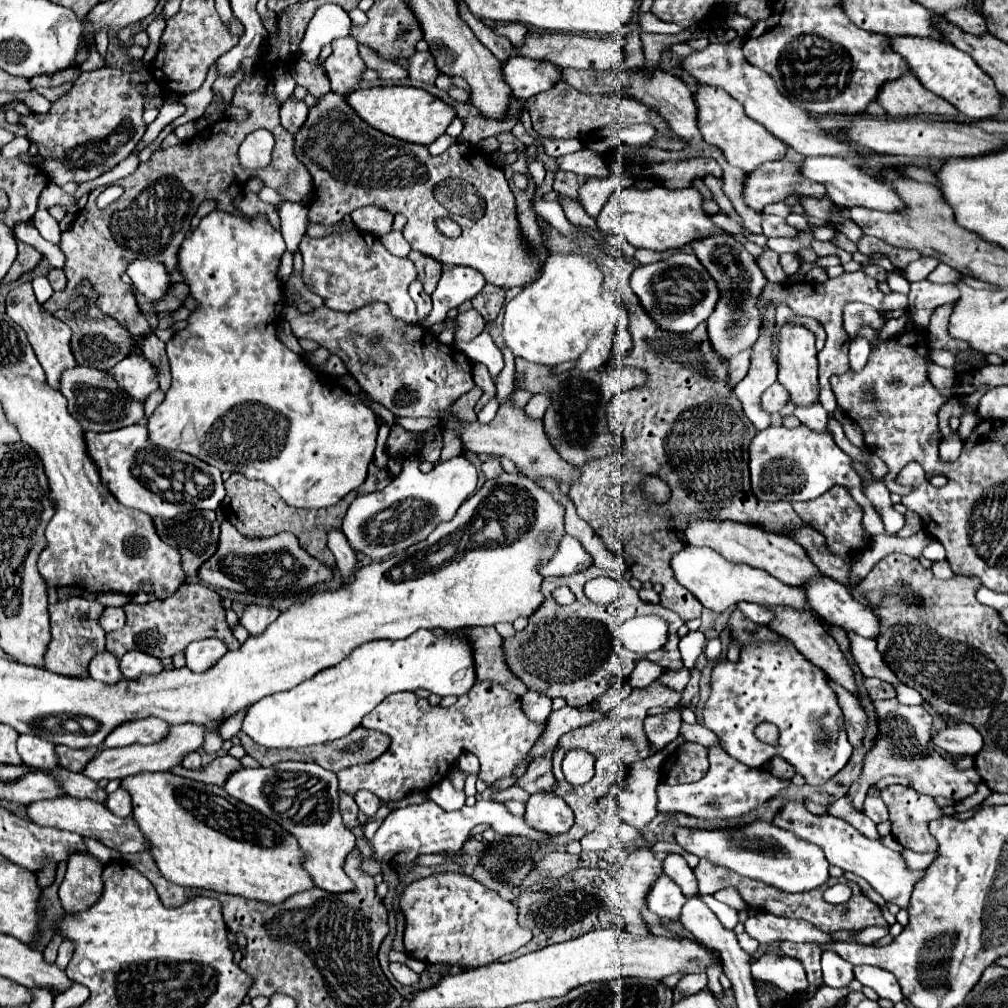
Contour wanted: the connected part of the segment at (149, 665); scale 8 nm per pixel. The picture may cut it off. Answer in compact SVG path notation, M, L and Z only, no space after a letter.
M128 651L122 659L120 659L120 669L122 675L126 679L136 679L136 675L140 673L148 673L148 675L156 675L160 673L164 667L160 663L160 659L152 657L152 655L144 655L142 651Z

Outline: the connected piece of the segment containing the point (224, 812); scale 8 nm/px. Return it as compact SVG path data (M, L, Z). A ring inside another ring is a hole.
M142 771L124 777L120 787L130 793L132 819L136 819L158 871L168 881L266 903L282 903L286 897L314 887L302 869L296 839L272 819L232 799L220 785L186 779L172 771Z

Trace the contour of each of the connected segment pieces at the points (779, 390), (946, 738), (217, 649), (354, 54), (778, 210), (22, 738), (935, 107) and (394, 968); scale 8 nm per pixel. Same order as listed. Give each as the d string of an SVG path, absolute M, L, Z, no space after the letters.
M774 383L770 385L764 395L762 395L762 409L768 413L768 415L774 415L774 413L780 413L782 407L788 403L788 391L784 391L784 387L780 387L780 383Z
M966 723L942 729L936 737L932 737L932 743L952 755L972 755L974 757L982 749L982 737L972 725L966 725Z
M202 639L202 641L192 641L184 655L186 655L186 667L200 673L212 667L216 659L220 659L228 649L220 639Z
M344 37L332 41L332 55L326 59L324 69L332 83L332 91L348 95L362 81L366 63L358 53L354 37Z
M782 201L780 203L772 203L772 205L766 205L764 207L764 213L772 213L772 215L780 215L780 217L786 217L788 213L804 213L802 205L796 205L796 207L788 207L784 205Z
M18 735L16 749L26 765L32 765L38 769L52 769L58 765L54 743L48 743L38 735Z
M910 71L894 81L886 81L880 87L876 101L886 109L886 115L890 119L902 119L918 113L938 113L954 117L958 113L956 107L946 99L922 87L922 83Z
M390 963L390 971L392 971L394 979L396 979L398 983L406 985L406 987L416 985L416 983L420 981L420 975L414 973L414 971L412 971L408 965L404 965L404 963Z

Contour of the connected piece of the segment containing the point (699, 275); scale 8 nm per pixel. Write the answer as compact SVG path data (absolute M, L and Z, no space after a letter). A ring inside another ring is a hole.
M674 255L664 261L640 265L630 277L630 287L640 297L642 307L652 315L652 319L656 319L660 327L676 333L692 331L698 323L706 321L720 299L720 289L716 281L702 267L696 255ZM674 287L678 287L680 293L674 293Z

